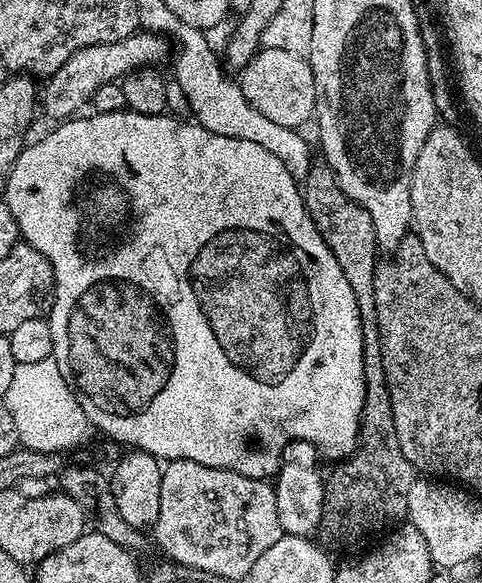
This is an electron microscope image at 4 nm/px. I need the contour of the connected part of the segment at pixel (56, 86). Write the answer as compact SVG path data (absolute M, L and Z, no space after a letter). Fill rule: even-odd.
M140 30L121 42L105 42L97 46L85 46L69 58L52 76L46 77L41 88L41 108L52 116L52 121L62 122L74 117L82 104L86 105L97 90L97 86L105 86L122 81L124 76L139 68L155 68L159 64L168 63L173 52L173 44L168 37L158 32Z

